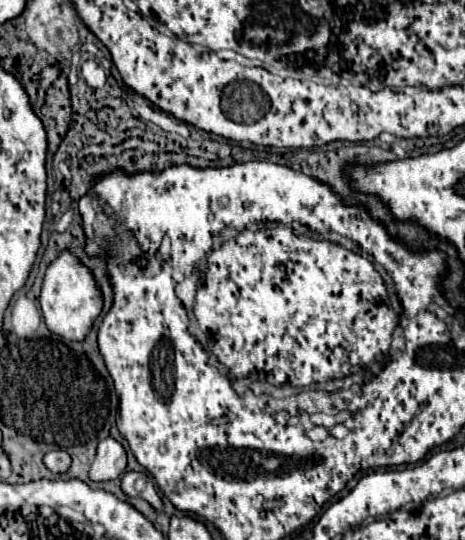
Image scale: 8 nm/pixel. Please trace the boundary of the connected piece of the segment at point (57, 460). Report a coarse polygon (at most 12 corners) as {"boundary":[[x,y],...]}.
{"boundary":[[51,451],[45,465],[51,473],[63,475],[71,467],[67,451]]}

